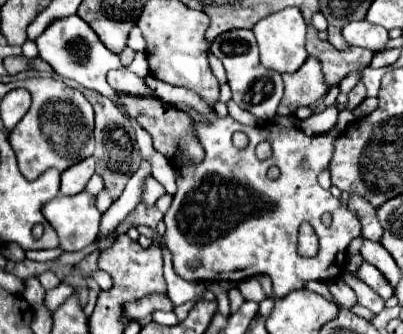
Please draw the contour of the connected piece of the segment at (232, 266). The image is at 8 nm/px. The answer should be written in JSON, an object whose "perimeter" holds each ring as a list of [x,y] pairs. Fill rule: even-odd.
{"perimeter":[[[146,76],[144,82],[160,100],[190,104],[200,114],[204,114],[206,118],[212,118],[210,126],[196,124],[196,134],[198,134],[204,150],[206,150],[206,158],[200,164],[184,166],[178,172],[178,192],[172,200],[170,210],[164,214],[164,224],[166,224],[164,238],[166,238],[166,246],[174,254],[174,270],[180,278],[184,278],[188,282],[212,282],[214,278],[226,280],[226,282],[240,282],[244,278],[266,274],[272,278],[274,294],[284,296],[292,290],[304,288],[310,280],[328,282],[328,280],[338,278],[344,272],[346,248],[354,238],[358,238],[362,234],[360,232],[360,220],[348,208],[348,202],[342,202],[340,198],[334,198],[328,190],[322,190],[322,186],[316,180],[318,174],[324,168],[328,168],[328,162],[332,158],[332,142],[338,136],[336,128],[332,128],[330,132],[320,134],[320,136],[306,136],[300,128],[280,128],[276,124],[266,124],[262,128],[250,128],[250,126],[238,124],[230,116],[220,118],[216,112],[208,110],[204,106],[204,102],[200,102],[198,96],[192,94],[190,90],[170,86],[170,84],[160,82],[158,78],[152,78],[152,76]],[[234,132],[244,132],[250,138],[248,148],[244,148],[244,150],[234,148],[234,144],[232,144]],[[262,140],[268,140],[272,144],[272,150],[274,150],[272,158],[268,158],[264,162],[258,160],[254,154],[256,144],[260,144]],[[270,166],[280,166],[282,176],[278,180],[268,178]],[[324,214],[332,216],[330,226],[322,224],[320,218]],[[302,222],[310,222],[314,226],[318,238],[320,238],[320,254],[316,258],[300,258],[298,256],[298,250],[296,250],[298,240],[296,238],[298,238],[298,228]],[[196,258],[202,260],[202,266],[198,270],[190,270],[188,264]]]}

